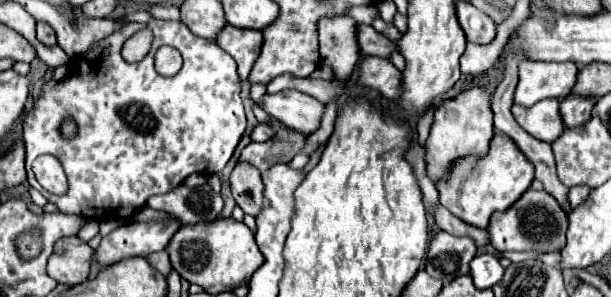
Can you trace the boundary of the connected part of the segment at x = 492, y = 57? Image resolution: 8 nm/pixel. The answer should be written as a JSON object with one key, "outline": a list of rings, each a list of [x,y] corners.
{"outline":[[[510,17],[497,26],[496,37],[492,43],[488,45],[478,45],[467,42],[466,49],[462,57],[460,57],[461,73],[464,73],[464,75],[480,75],[480,73],[484,73],[488,67],[492,67],[507,41],[508,28],[512,31],[516,27],[517,19]]]}

